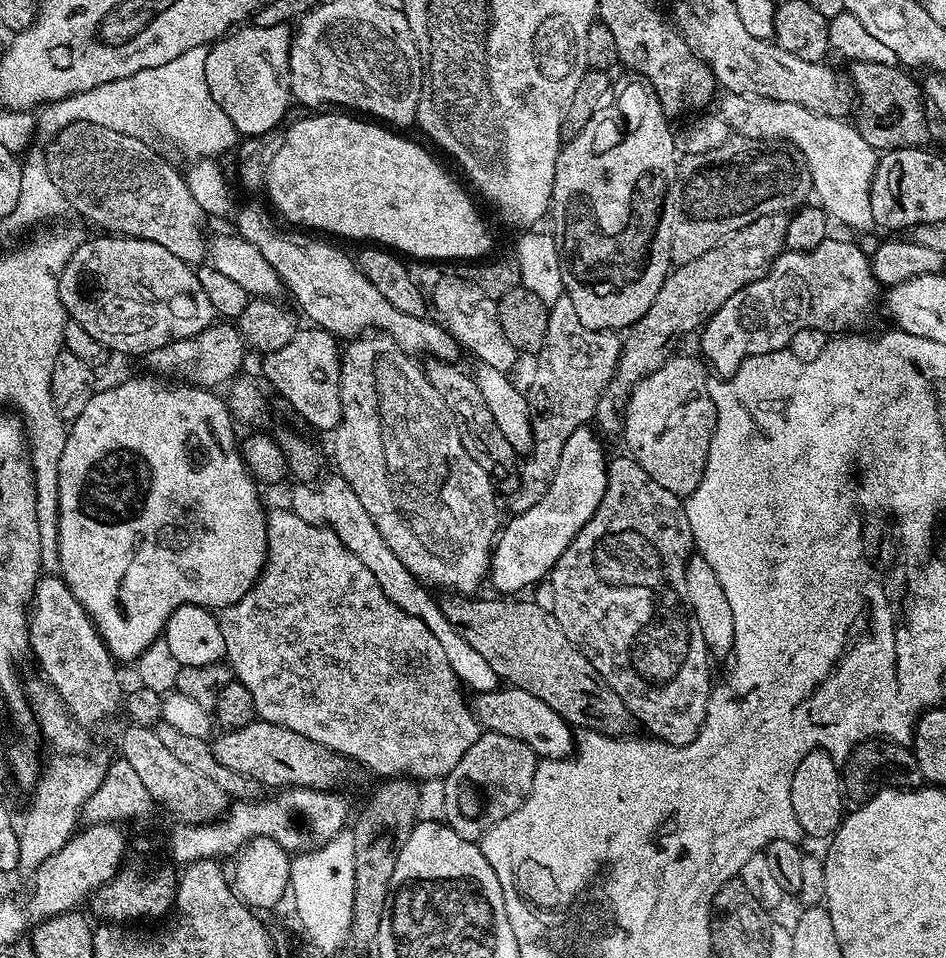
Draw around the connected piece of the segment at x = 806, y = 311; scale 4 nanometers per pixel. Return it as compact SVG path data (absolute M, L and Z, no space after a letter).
M829 238L822 241L813 252L781 251L773 259L772 268L765 276L756 276L742 290L730 294L720 309L707 317L699 333L700 348L705 356L703 359L708 359L713 370L727 378L736 373L740 361L748 356L785 351L794 334L803 328L817 328L827 334L844 334L859 329L856 327L863 322L868 303L876 296L876 289L878 283L872 273L869 253L864 253L858 245L848 240Z

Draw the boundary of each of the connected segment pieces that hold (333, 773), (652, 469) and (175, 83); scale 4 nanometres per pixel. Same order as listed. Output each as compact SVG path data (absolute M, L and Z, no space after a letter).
M259 718L252 723L242 726L242 730L224 732L217 740L211 741L212 758L217 765L229 768L240 776L249 776L260 784L265 784L271 790L283 790L286 788L313 788L319 792L330 792L343 789L343 784L352 784L362 773L361 765L355 760L343 756L341 752L330 750L302 734L294 734L294 730L284 728L280 724L271 724Z
M669 355L659 368L633 384L622 409L622 437L628 447L625 448L627 455L636 460L638 466L642 466L642 470L646 470L646 474L658 482L658 486L666 486L666 490L681 498L687 498L698 486L706 466L712 432L716 429L716 407L709 385L704 385L701 361L697 360L692 356Z
M207 47L186 50L186 54L174 58L174 62L166 62L162 66L153 68L143 68L126 78L118 78L114 82L94 86L94 90L86 90L82 94L67 96L65 100L57 100L55 104L39 109L35 117L35 131L40 136L44 135L44 138L51 138L74 122L94 122L131 136L141 138L157 136L158 139L173 144L178 151L192 156L191 158L220 158L228 147L231 149L237 143L238 133L236 127L230 122L230 118L226 118L222 109L216 105L206 86L207 57Z

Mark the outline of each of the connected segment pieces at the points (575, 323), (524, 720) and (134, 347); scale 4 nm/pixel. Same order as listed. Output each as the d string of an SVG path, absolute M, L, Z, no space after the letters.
M567 294L558 297L549 307L546 338L540 351L534 356L536 377L532 380L532 392L530 391L532 446L519 465L518 487L510 496L513 513L519 514L530 510L530 506L534 506L546 494L554 478L554 470L558 470L558 458L562 458L562 446L566 446L566 438L570 438L574 430L585 427L595 417L598 402L609 391L616 375L616 364L620 360L621 347L622 340L617 333L595 332L582 326L582 321L574 310L574 302L570 302Z
M506 686L494 691L479 692L473 697L470 707L487 731L517 738L530 746L532 752L541 759L567 759L575 751L576 738L571 725L540 698L535 698L521 688Z
M96 234L93 240L77 243L76 250L66 262L58 282L58 294L67 319L82 326L90 338L98 338L105 349L129 352L143 357L150 350L158 350L175 340L202 334L213 327L218 317L214 306L202 291L195 271L178 258L158 246L158 242L136 240L119 234Z

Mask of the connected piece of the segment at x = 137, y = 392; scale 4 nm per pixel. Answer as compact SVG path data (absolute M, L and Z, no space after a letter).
M147 378L148 380L124 380L121 384L116 384L113 388L97 390L93 392L90 402L86 402L86 410L82 410L82 414L78 414L76 420L71 421L68 428L68 437L66 438L66 450L62 450L62 462L58 462L58 488L57 488L57 554L59 556L59 575L64 581L64 585L71 590L74 598L84 607L84 612L88 615L88 619L96 627L96 633L104 641L104 645L108 648L108 652L112 655L113 661L130 660L136 662L141 654L147 650L152 643L161 639L163 630L168 624L170 614L174 610L178 610L178 606L186 606L187 604L197 604L200 608L209 610L223 610L229 604L238 602L252 588L252 583L260 577L260 571L264 568L264 557L268 555L268 521L266 519L266 508L260 505L260 496L256 493L258 489L257 481L249 474L244 466L244 459L241 458L238 448L238 436L232 433L232 423L234 417L228 410L228 405L223 399L216 397L215 391L206 388L194 388L191 386L169 386L163 379Z

